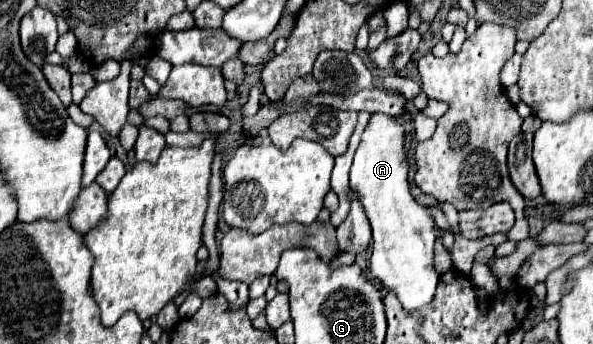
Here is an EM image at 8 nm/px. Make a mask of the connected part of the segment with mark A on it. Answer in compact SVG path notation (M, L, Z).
M375 112L367 122L351 166L351 190L363 204L373 228L373 254L369 270L385 290L393 290L403 308L421 308L435 294L439 274L433 268L435 220L415 202L407 182L409 156L405 152L405 128L391 116Z

